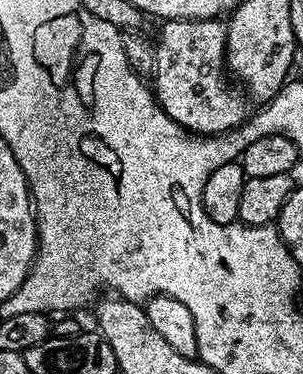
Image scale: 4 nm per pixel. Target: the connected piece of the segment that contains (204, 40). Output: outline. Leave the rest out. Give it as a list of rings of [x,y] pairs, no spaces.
[[[177,19],[163,21],[160,26],[159,42],[155,45],[153,92],[165,115],[192,135],[227,135],[238,130],[249,116],[248,98],[242,88],[233,84],[225,68],[227,21]]]

